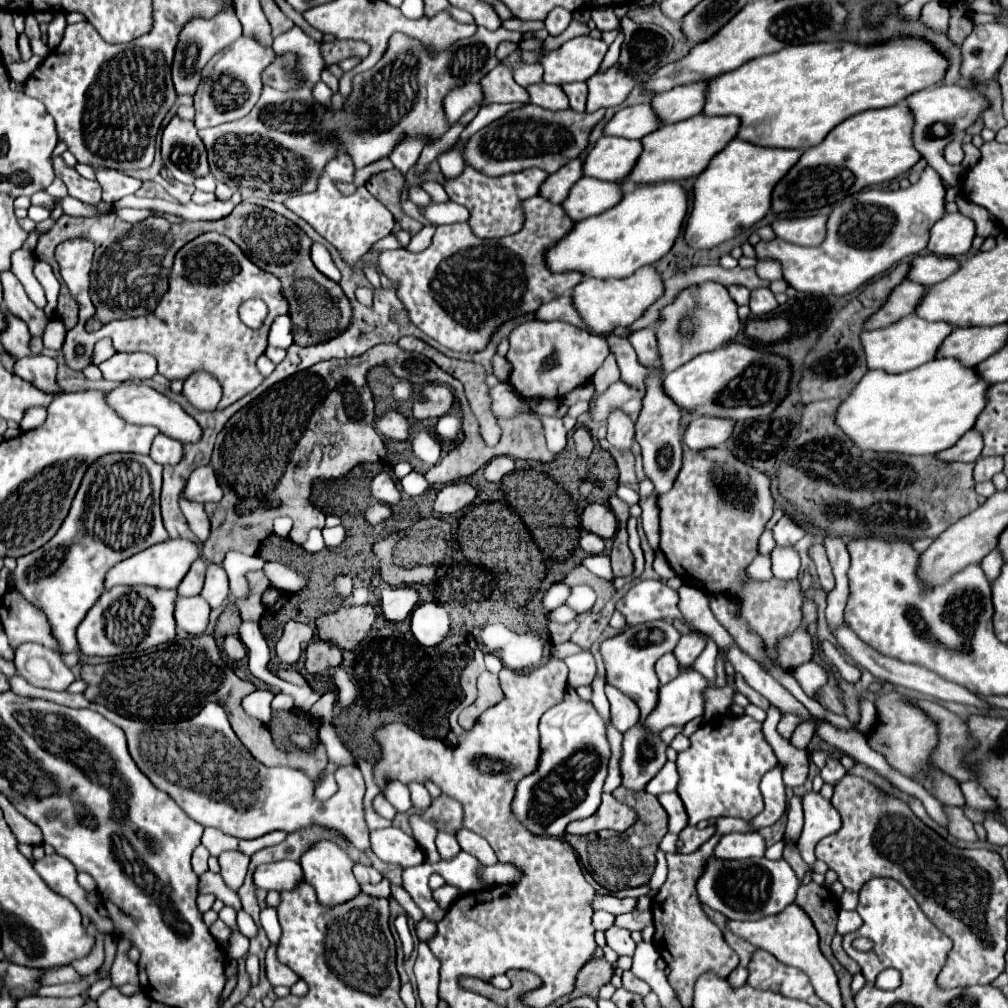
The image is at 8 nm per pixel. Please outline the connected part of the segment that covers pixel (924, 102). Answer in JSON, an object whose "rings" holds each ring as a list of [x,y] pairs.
{"rings":[[[940,85],[940,87],[930,87],[924,91],[918,91],[912,97],[906,97],[906,103],[914,117],[912,143],[914,143],[916,151],[922,155],[922,159],[926,159],[926,163],[930,167],[934,167],[940,173],[940,177],[950,187],[958,187],[964,169],[948,165],[942,151],[954,137],[964,133],[976,121],[976,117],[988,107],[988,101],[976,89],[966,89],[966,87],[956,87],[956,85],[950,85],[950,87]]]}

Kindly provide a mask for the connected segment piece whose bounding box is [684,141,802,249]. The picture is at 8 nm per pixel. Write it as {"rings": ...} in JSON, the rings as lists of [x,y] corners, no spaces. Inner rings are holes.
{"rings":[[[730,141],[710,159],[708,167],[692,185],[694,203],[684,229],[686,245],[692,249],[712,249],[754,227],[770,211],[772,187],[784,177],[784,171],[800,159],[800,155],[800,149],[770,149],[754,147],[744,141]]]}

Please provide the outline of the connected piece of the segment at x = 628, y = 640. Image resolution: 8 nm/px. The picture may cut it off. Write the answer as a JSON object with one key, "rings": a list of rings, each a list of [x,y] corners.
{"rings":[[[652,621],[652,623],[638,623],[636,627],[626,627],[622,633],[606,639],[600,643],[600,655],[606,665],[606,683],[628,695],[638,707],[642,717],[646,717],[656,705],[656,691],[658,679],[654,671],[654,663],[668,651],[674,651],[680,633],[674,629],[672,623],[666,621]]]}

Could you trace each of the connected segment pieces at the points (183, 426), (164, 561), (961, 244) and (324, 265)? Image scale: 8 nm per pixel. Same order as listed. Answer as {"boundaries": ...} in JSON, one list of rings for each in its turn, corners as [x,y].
{"boundaries":[[[[120,385],[116,389],[112,389],[106,395],[106,403],[126,421],[132,425],[154,425],[160,429],[160,433],[164,435],[172,435],[172,439],[178,441],[198,441],[200,439],[200,427],[198,423],[174,401],[170,401],[168,397],[164,397],[162,393],[154,391],[148,385]]],[[[168,539],[164,543],[152,545],[146,551],[140,551],[120,563],[116,567],[108,569],[108,575],[104,577],[104,589],[112,589],[116,585],[148,585],[148,587],[166,587],[174,589],[190,569],[190,563],[198,557],[198,549],[192,541],[188,539]]],[[[946,213],[932,229],[928,249],[934,255],[944,257],[960,257],[972,249],[972,239],[976,237],[976,229],[972,219],[960,213]]],[[[314,243],[312,245],[312,261],[314,261],[314,265],[316,265],[316,269],[320,273],[324,273],[326,277],[330,277],[336,283],[340,281],[340,271],[336,269],[336,265],[334,265],[328,249],[322,243]]]]}

